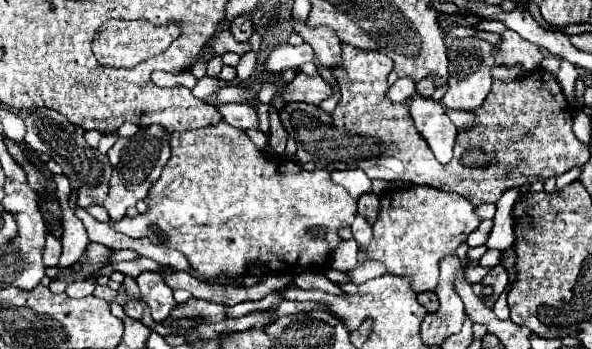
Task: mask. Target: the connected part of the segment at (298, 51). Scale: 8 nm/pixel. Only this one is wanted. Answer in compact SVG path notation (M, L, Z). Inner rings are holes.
M280 44L274 48L274 52L268 56L266 62L266 72L282 72L286 68L302 66L304 62L314 62L314 50L310 44L300 44L300 46L288 46Z

